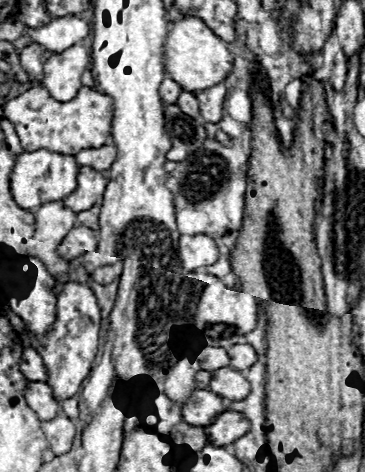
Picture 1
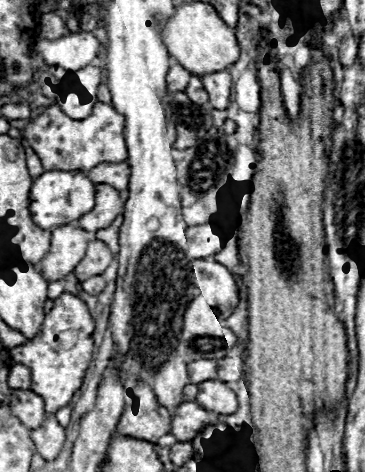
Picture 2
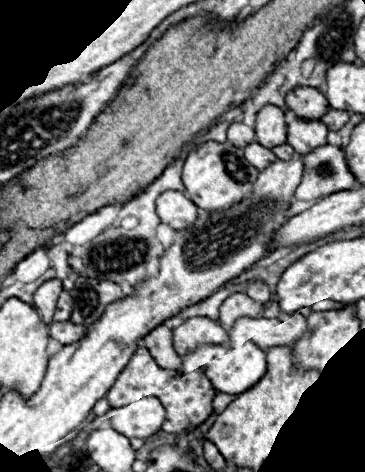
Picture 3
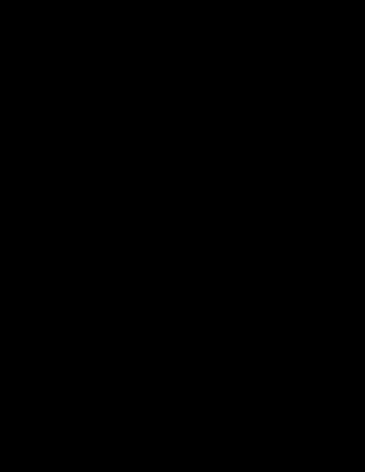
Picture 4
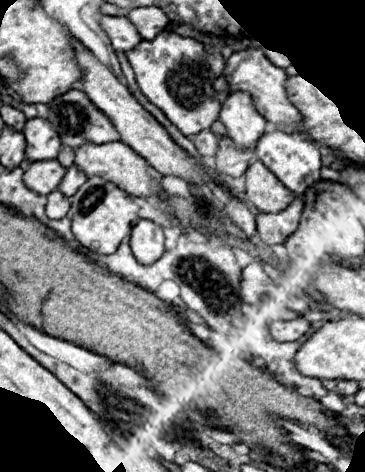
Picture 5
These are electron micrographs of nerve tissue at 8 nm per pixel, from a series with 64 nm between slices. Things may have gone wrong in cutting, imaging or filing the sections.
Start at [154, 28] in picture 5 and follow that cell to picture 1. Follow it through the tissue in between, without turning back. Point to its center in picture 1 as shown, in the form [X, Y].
[38, 396]

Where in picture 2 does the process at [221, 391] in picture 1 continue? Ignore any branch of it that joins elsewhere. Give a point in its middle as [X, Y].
[213, 395]

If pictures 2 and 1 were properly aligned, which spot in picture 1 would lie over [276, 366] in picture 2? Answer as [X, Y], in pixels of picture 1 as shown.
[293, 384]

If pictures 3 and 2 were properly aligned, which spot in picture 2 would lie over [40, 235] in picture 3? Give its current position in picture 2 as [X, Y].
[267, 121]

